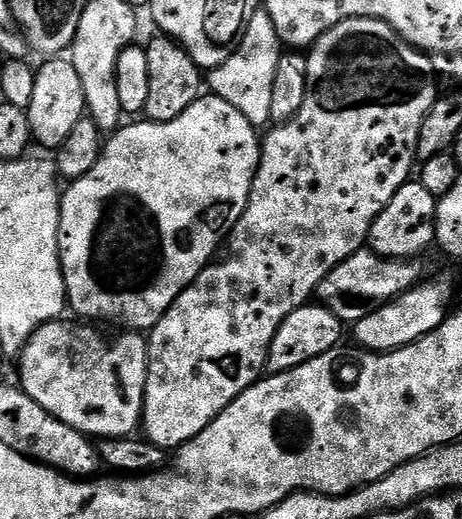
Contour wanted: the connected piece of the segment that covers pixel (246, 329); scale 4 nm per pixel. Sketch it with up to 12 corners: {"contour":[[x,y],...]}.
{"contour":[[388,23],[309,50],[250,202],[149,330],[177,451],[415,172],[440,96]]}

